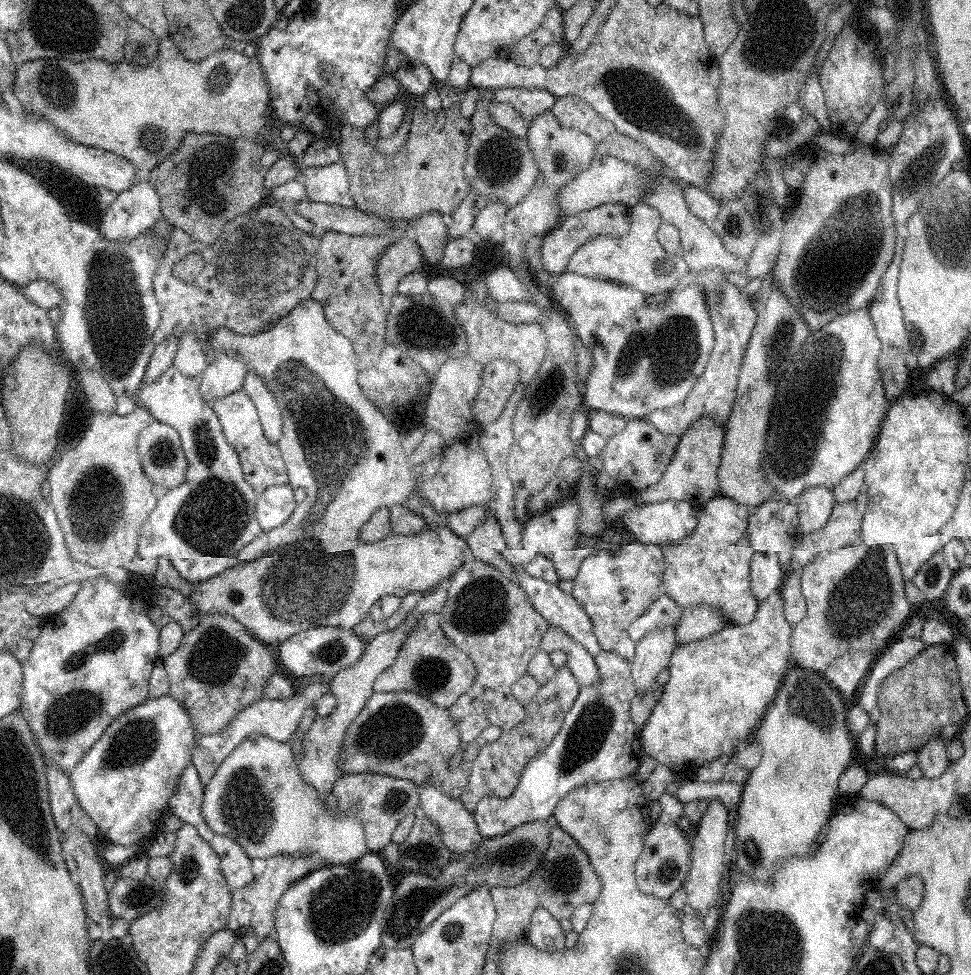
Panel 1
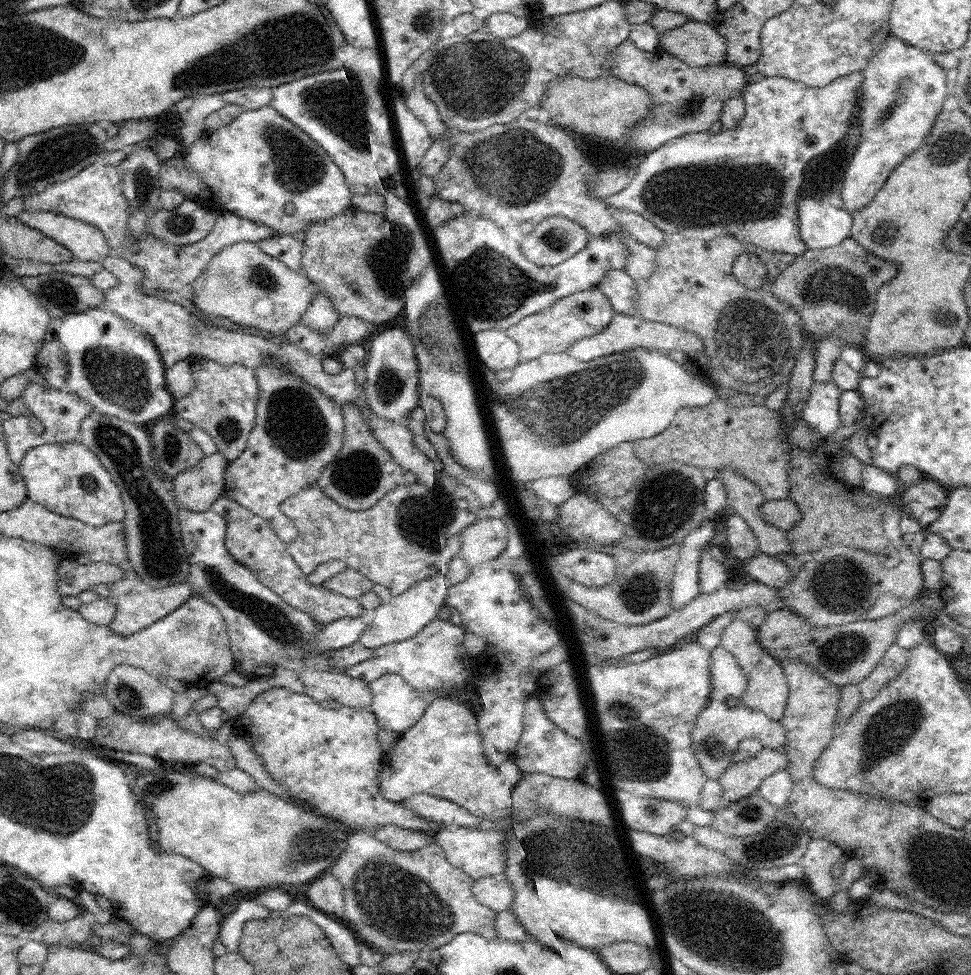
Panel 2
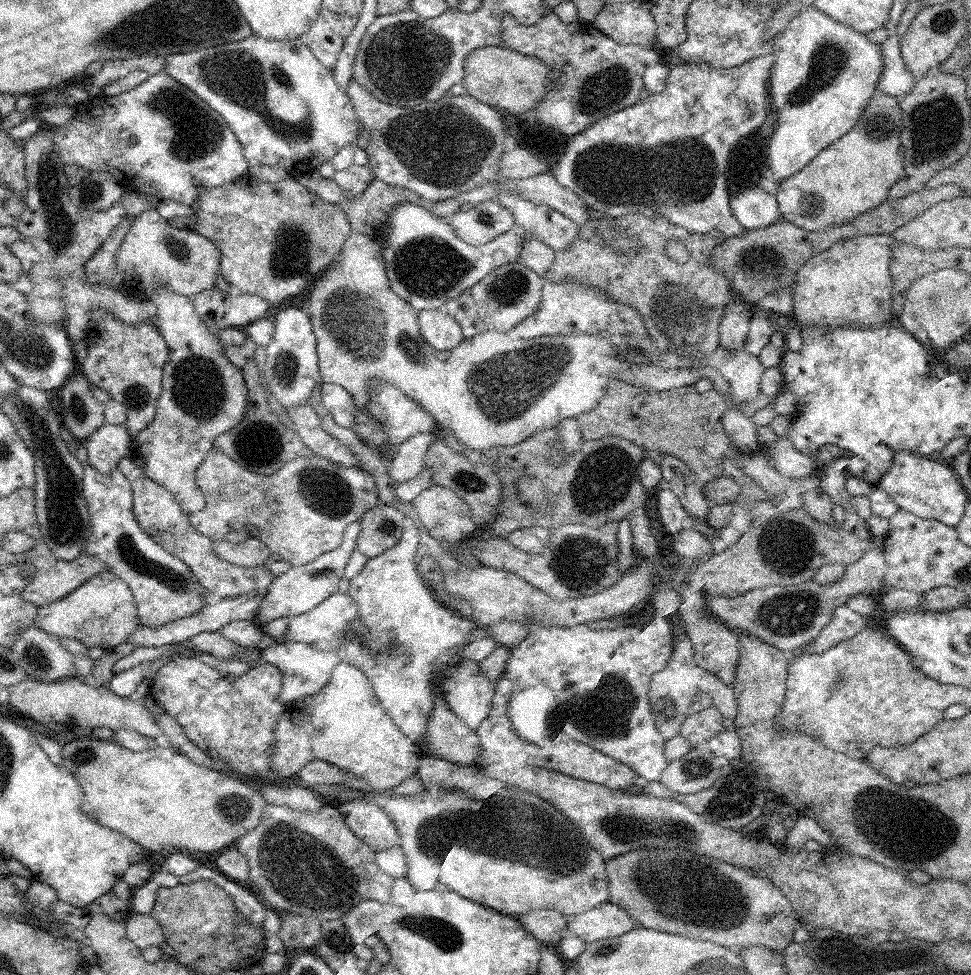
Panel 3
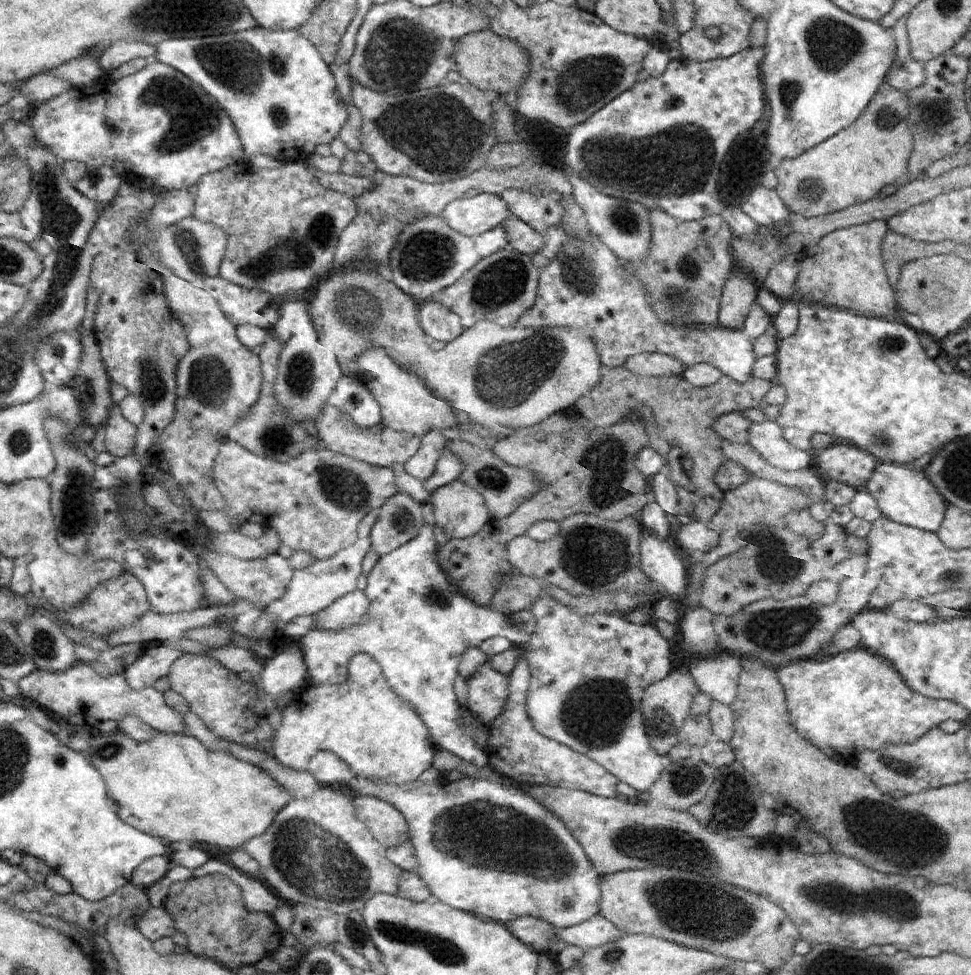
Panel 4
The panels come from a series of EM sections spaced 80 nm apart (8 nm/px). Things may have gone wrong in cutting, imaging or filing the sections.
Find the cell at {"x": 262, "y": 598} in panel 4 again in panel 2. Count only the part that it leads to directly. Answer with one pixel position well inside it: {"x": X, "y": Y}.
{"x": 251, "y": 539}

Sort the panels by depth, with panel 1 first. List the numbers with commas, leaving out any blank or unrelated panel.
1, 2, 3, 4

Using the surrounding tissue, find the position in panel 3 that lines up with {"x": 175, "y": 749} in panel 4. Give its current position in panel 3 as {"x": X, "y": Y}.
{"x": 158, "y": 755}

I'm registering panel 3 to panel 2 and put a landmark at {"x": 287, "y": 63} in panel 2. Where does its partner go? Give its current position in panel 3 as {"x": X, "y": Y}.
{"x": 191, "y": 32}

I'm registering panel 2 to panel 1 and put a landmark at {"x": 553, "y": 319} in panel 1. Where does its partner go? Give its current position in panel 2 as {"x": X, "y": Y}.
{"x": 670, "y": 634}

